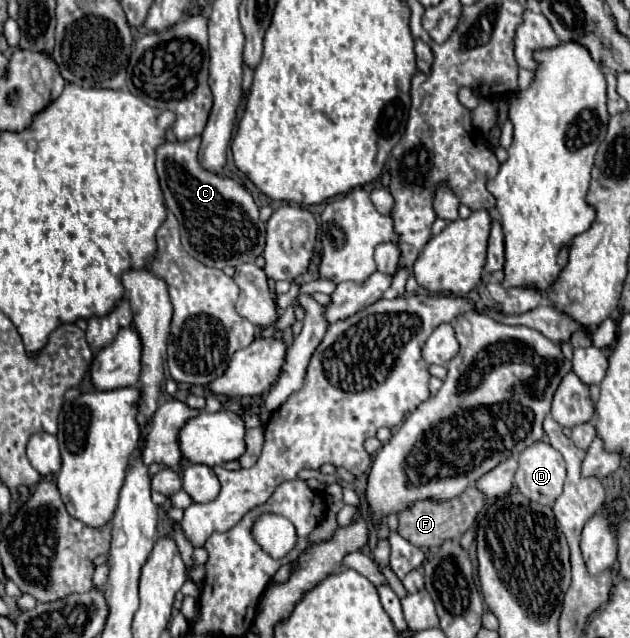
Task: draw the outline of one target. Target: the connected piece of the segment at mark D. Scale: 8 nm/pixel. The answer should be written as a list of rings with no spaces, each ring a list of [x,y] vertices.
[[[536,442],[520,454],[518,464],[520,466],[514,476],[516,488],[528,500],[552,506],[554,500],[562,494],[566,480],[562,454],[548,442]]]

